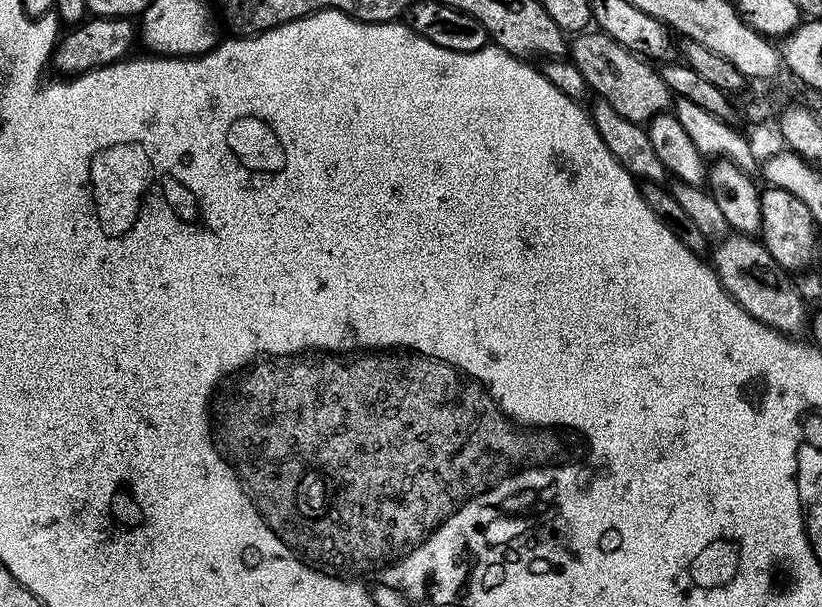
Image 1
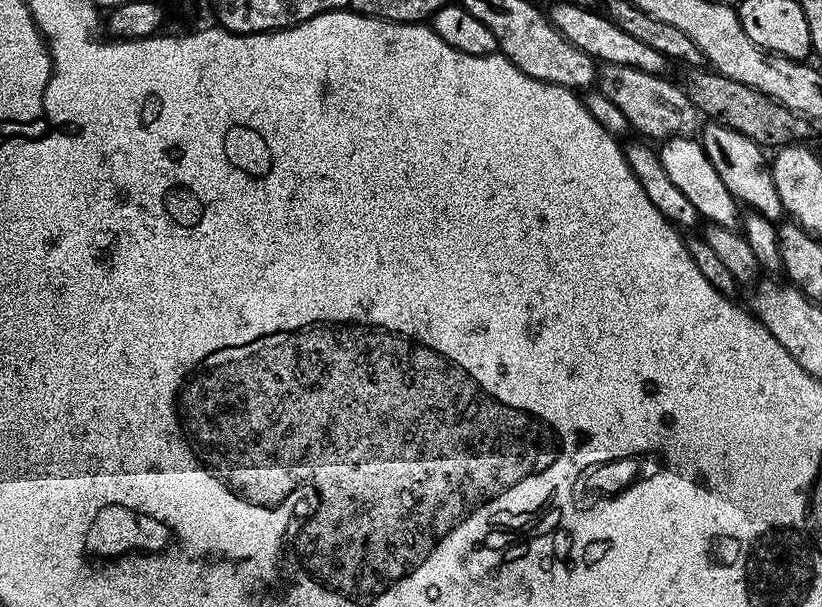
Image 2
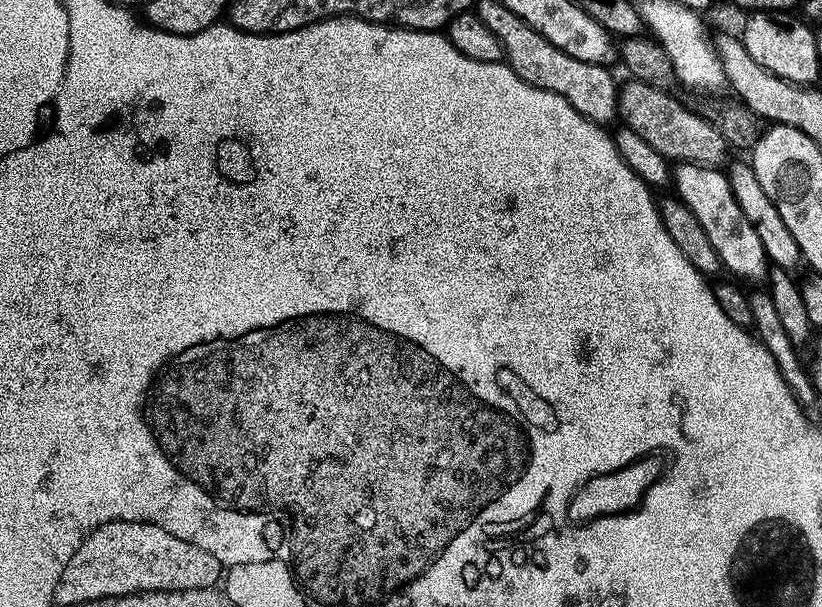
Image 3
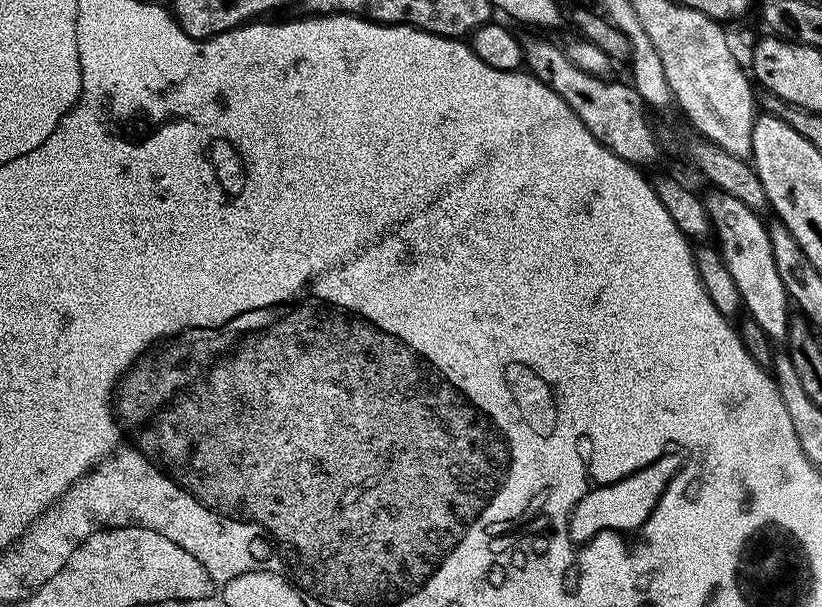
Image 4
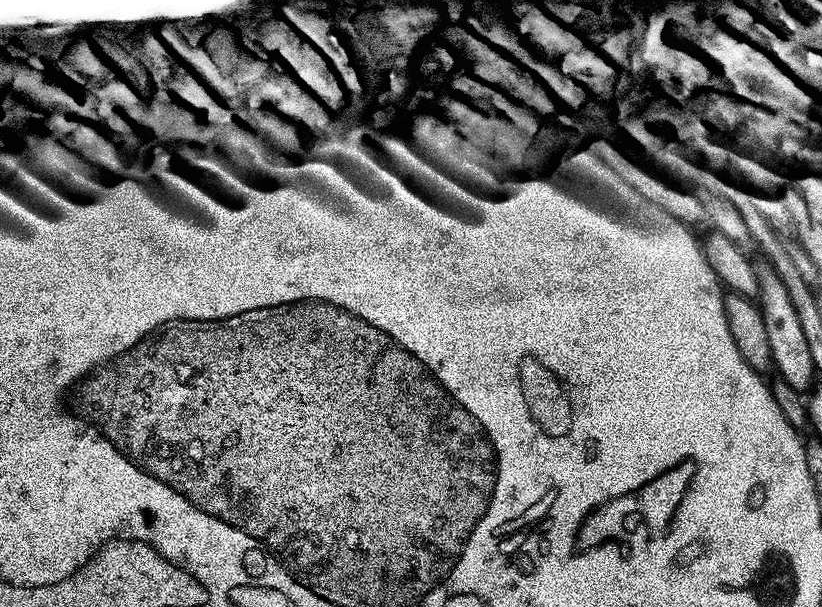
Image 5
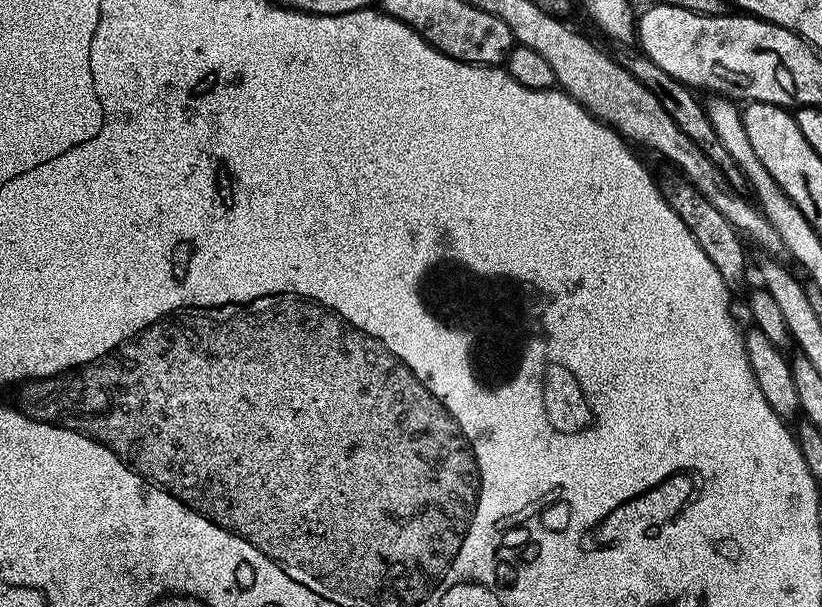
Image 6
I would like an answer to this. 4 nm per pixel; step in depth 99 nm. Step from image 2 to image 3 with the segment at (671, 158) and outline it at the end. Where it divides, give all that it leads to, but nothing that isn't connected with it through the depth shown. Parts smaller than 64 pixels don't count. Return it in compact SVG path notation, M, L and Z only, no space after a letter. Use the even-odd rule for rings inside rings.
M677 163L674 184L675 180L675 195L692 211L694 218L698 218L702 230L706 230L706 238L710 238L710 246L714 246L721 265L740 278L763 281L770 270L770 263L757 231L735 200L729 177L720 168Z

